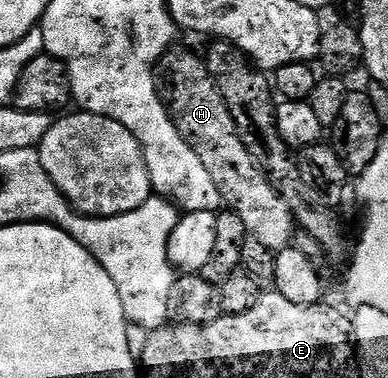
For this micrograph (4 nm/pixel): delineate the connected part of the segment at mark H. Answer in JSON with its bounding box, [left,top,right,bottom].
[158,50,298,252]

